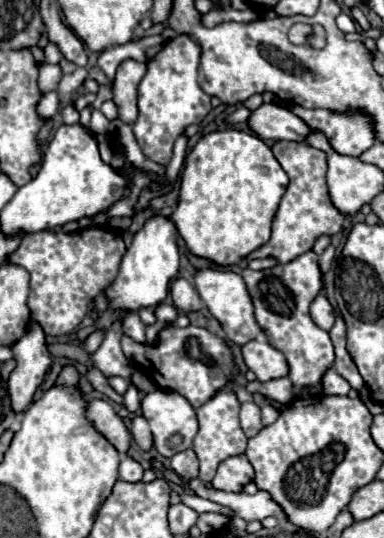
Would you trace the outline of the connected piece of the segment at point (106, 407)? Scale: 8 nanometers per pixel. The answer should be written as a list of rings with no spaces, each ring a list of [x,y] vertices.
[[[91,400],[87,416],[95,424],[95,428],[119,450],[119,454],[127,454],[131,446],[131,432],[109,402]]]

